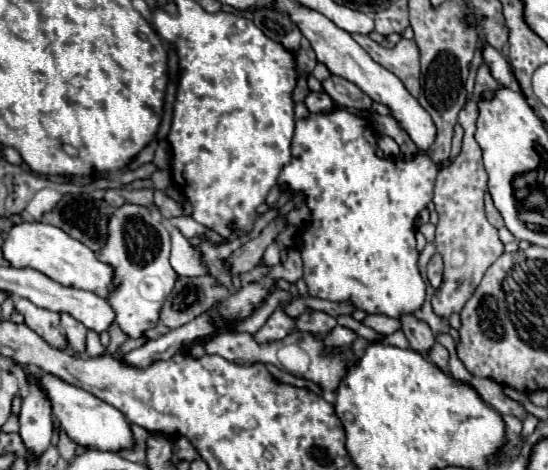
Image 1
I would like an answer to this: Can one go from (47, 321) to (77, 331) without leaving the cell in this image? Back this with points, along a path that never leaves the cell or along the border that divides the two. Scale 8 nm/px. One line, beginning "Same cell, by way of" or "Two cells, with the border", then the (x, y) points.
Two cells, with the border (61, 315), (61, 327), (63, 328), (63, 333), (65, 333), (69, 344), (68, 350)

